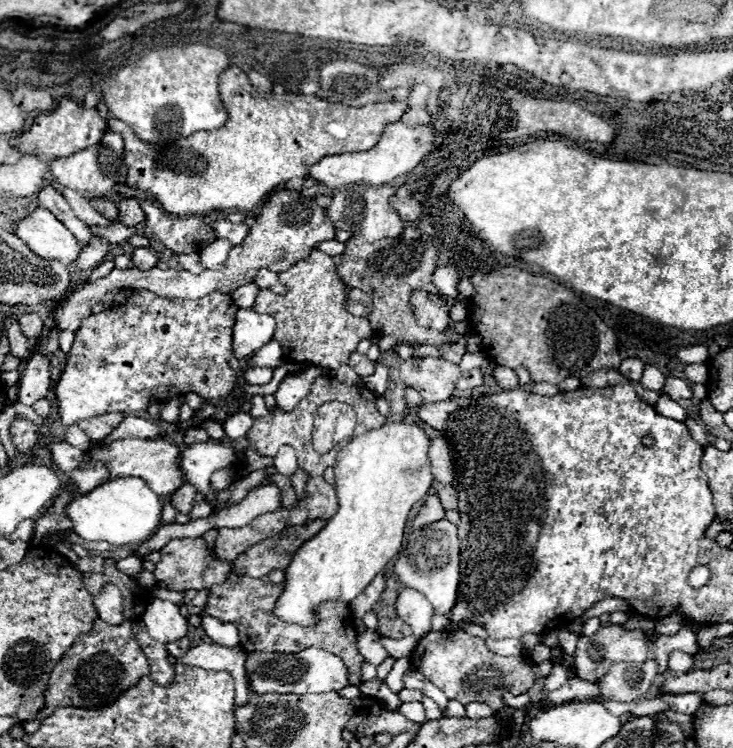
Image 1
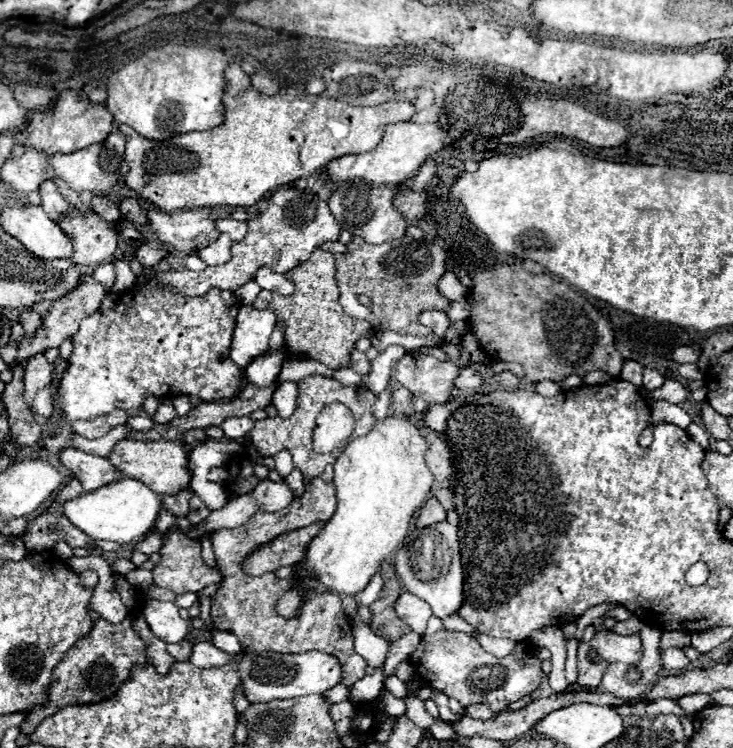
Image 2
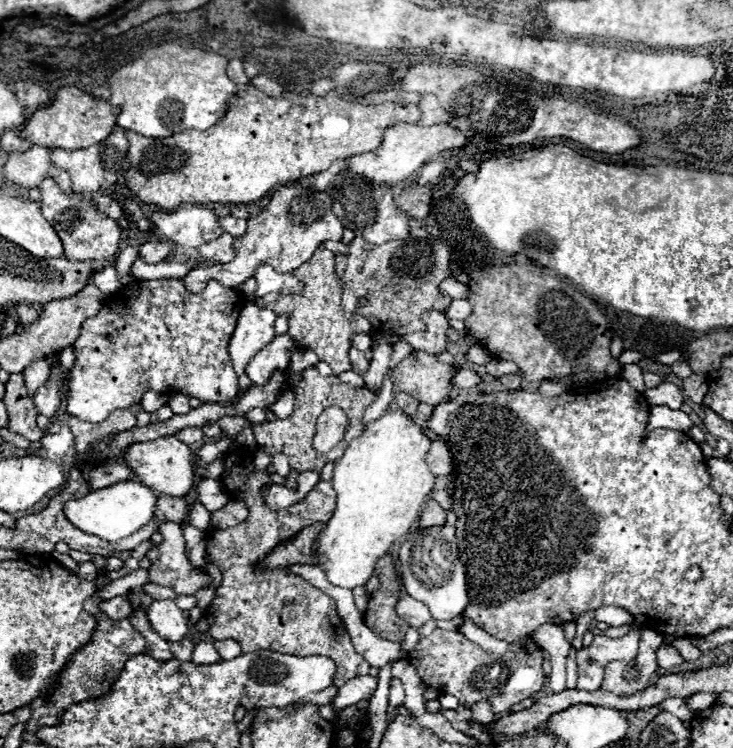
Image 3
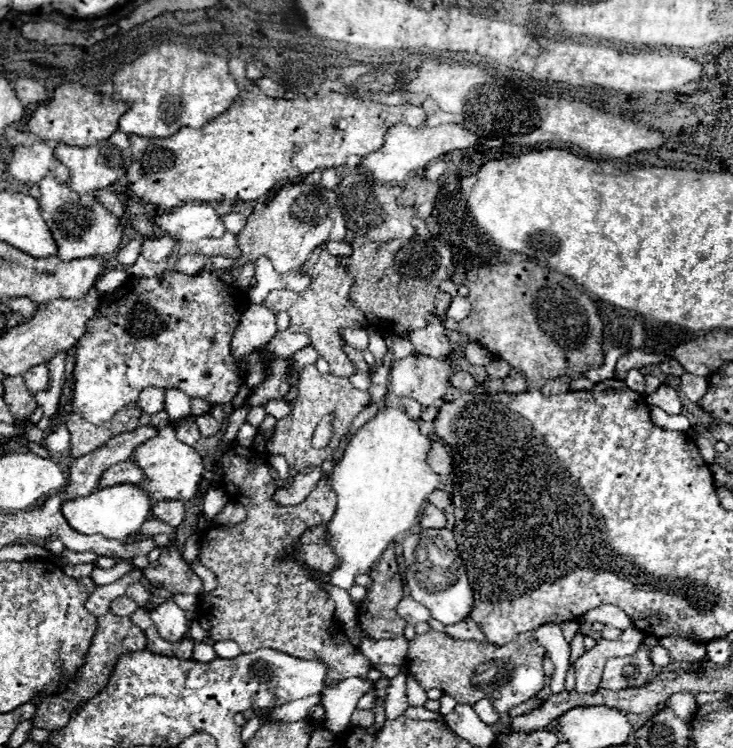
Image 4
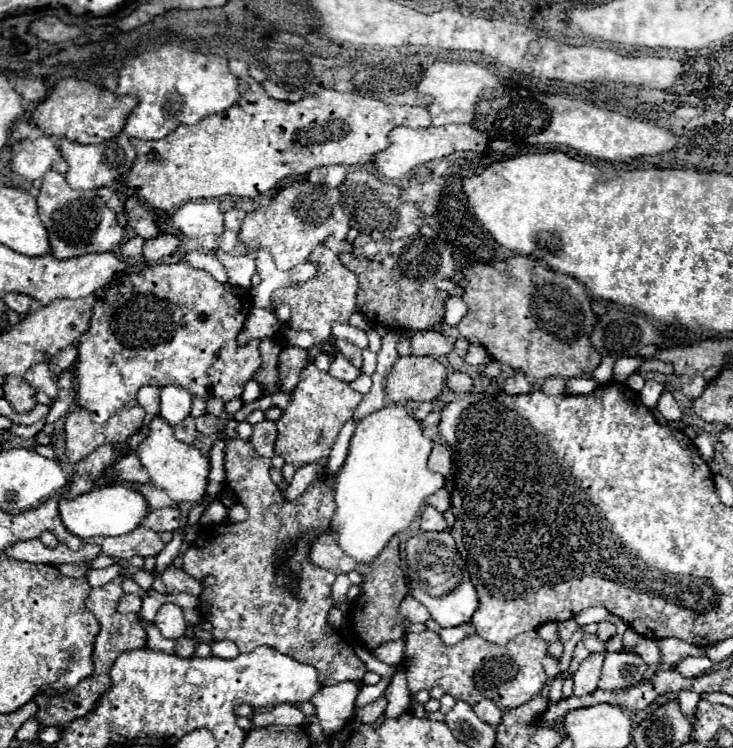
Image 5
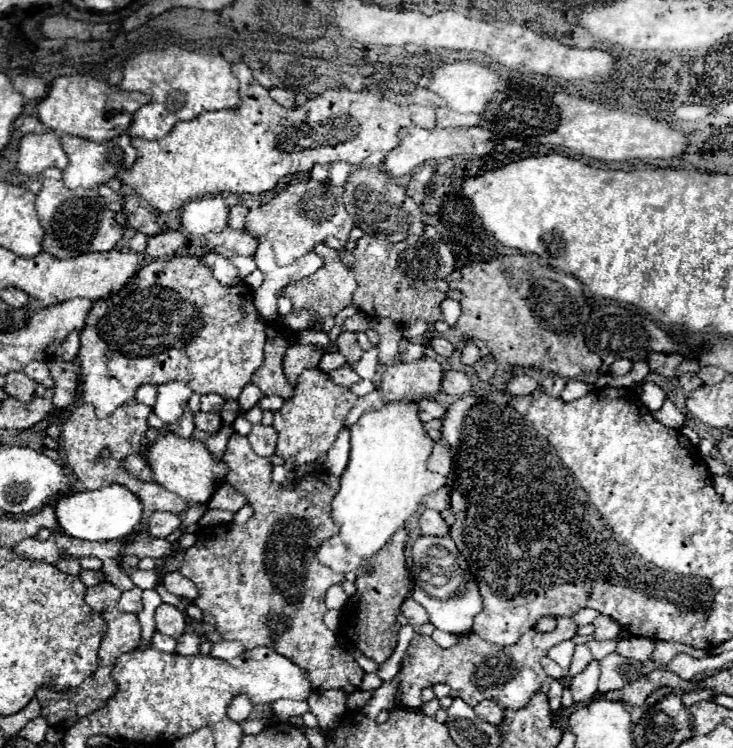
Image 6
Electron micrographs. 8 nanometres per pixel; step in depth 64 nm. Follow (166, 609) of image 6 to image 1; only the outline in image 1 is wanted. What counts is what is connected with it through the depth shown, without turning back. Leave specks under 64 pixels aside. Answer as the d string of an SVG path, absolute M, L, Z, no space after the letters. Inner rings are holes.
M152 598L144 610L142 622L150 636L162 644L176 642L188 632L188 620L178 612L178 606L168 600Z

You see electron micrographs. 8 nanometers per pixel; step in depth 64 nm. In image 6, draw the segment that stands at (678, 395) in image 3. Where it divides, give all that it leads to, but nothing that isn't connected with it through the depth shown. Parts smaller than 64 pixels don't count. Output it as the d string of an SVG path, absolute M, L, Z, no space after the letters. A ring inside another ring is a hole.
M666 396L666 400L664 400L664 406L658 410L658 412L652 412L652 416L660 422L660 424L664 424L664 426L668 426L668 428L680 428L682 424L684 424L684 414L682 412L678 412L678 408L674 406L674 402Z

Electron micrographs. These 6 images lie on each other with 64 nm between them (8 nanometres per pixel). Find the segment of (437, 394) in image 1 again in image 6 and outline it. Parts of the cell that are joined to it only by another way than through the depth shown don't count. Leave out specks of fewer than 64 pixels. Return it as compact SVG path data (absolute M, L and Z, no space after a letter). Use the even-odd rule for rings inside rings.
M420 358L404 364L396 362L388 366L380 376L380 392L386 402L392 400L422 400L440 392L444 370L432 358Z

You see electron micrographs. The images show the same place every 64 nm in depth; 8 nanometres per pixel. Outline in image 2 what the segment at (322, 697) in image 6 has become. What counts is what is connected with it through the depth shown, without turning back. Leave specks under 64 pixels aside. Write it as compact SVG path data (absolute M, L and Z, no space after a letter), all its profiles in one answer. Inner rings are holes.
M384 666L382 668L376 668L376 672L368 678L362 678L360 682L356 682L354 686L350 686L352 694L350 694L350 702L372 702L380 688L384 684Z

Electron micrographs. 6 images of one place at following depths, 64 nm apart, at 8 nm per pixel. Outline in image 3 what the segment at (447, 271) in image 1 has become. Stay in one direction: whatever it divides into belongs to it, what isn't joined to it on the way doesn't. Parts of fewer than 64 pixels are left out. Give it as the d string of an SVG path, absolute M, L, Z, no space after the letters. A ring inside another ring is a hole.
M446 278L446 282L440 284L440 292L450 296L452 300L464 300L468 298L468 286L466 284L460 284L456 278Z

